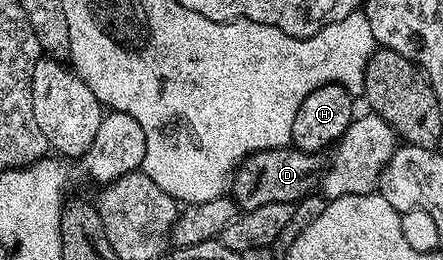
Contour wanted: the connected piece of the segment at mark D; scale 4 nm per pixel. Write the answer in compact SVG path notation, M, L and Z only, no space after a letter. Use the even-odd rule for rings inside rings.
M290 145L250 154L240 162L239 169L233 175L233 197L240 211L261 208L261 204L300 202L320 185L325 169L323 157L322 153L306 154L304 150L294 149Z

